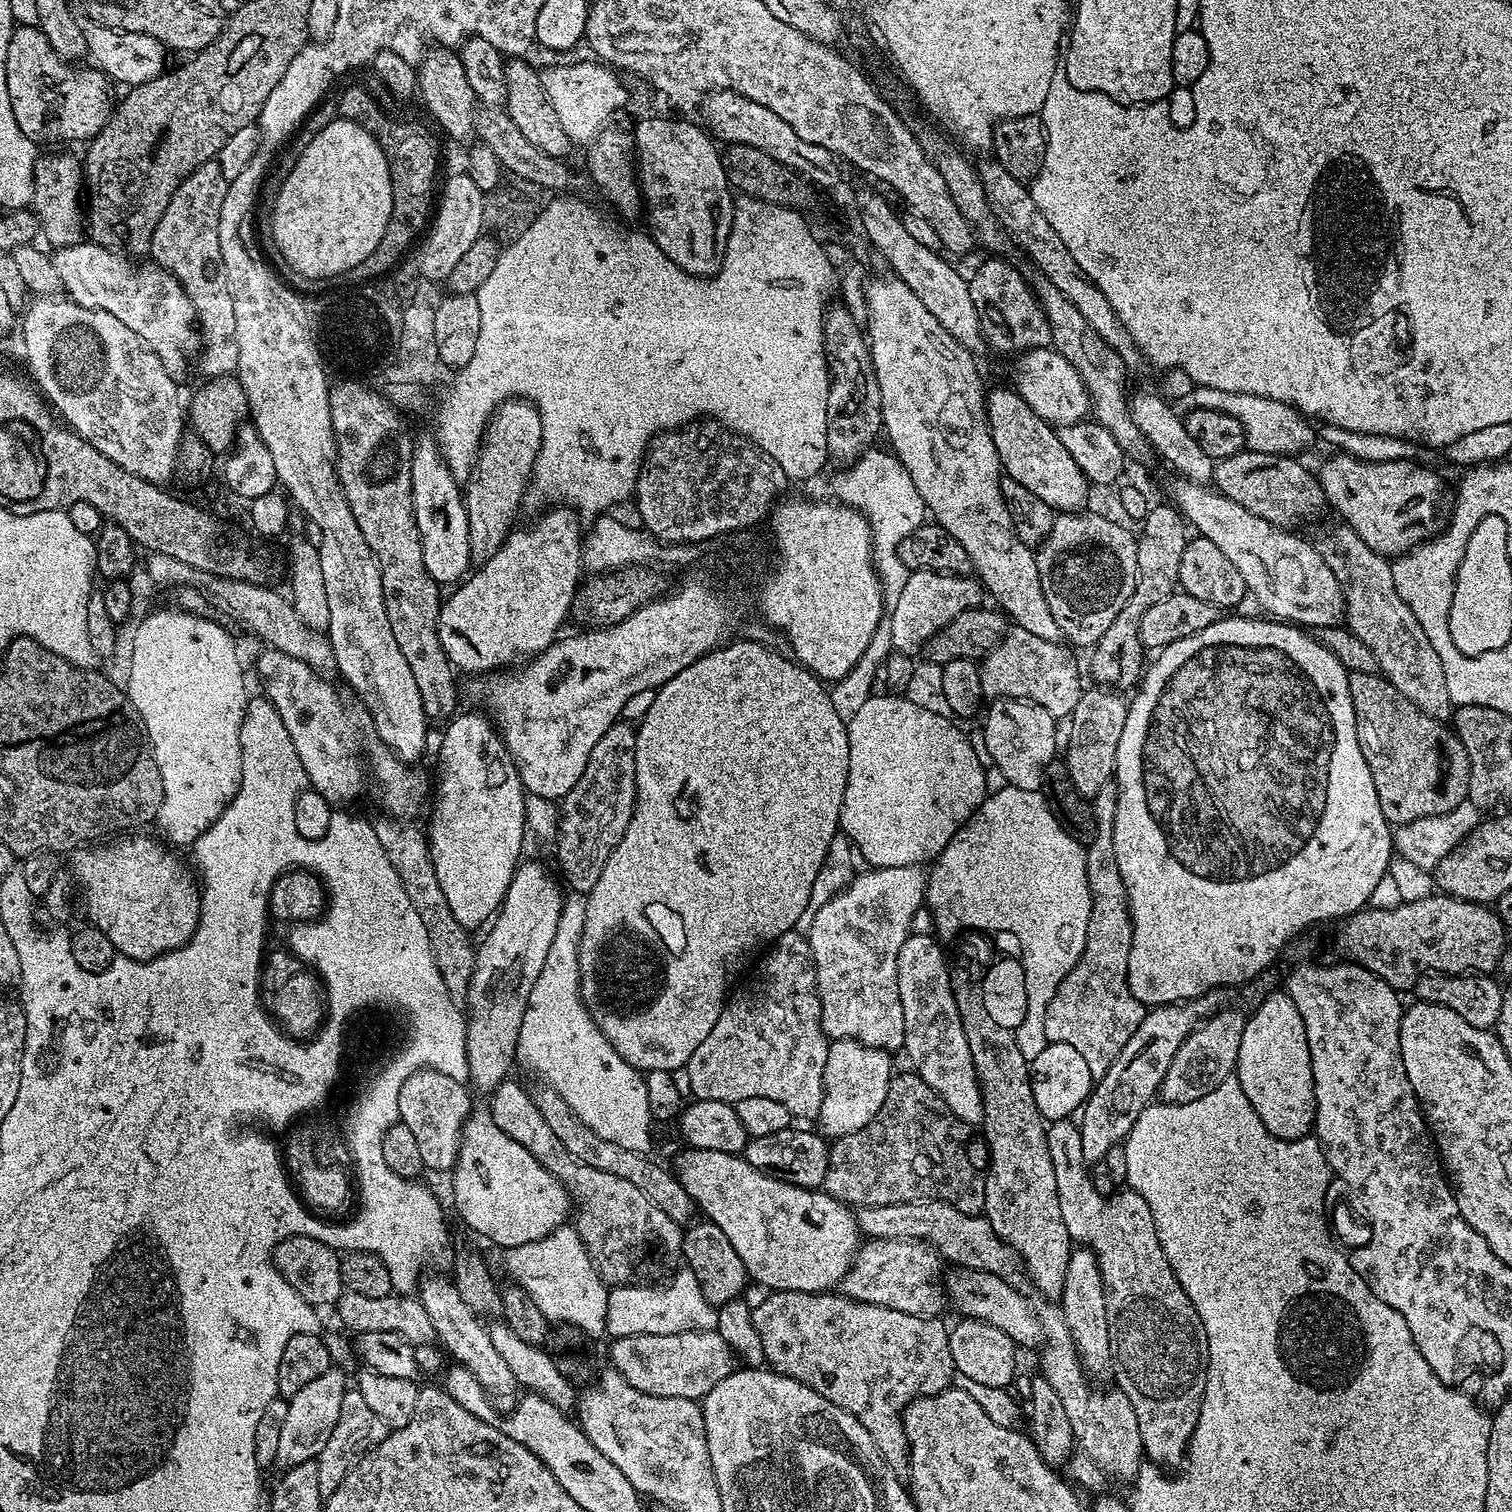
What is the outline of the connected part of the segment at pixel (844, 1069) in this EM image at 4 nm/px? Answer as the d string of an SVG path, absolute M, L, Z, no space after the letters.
M833 1040L828 1045L828 1057L826 1058L826 1070L824 1071L824 1097L820 1106L818 1122L819 1131L825 1137L835 1138L854 1134L862 1130L882 1110L882 1102L886 1102L886 1090L888 1083L892 1081L894 1069L892 1069L893 1057L882 1048L871 1048L860 1044L857 1040Z

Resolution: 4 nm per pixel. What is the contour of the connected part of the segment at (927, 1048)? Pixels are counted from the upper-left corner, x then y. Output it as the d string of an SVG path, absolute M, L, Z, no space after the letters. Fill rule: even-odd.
M910 934L906 938L906 942L902 942L902 950L898 950L898 998L902 998L902 1014L904 1015L904 1046L903 1051L908 1052L908 1056L912 1059L912 1064L915 1075L921 1076L926 1082L928 1088L933 1088L934 1091L942 1098L942 1102L946 1102L946 1106L950 1106L953 1110L958 1110L958 1115L965 1125L973 1126L979 1125L984 1118L984 1099L980 1093L980 1084L976 1081L976 1071L974 1070L974 1058L970 1058L968 1053L968 1039L962 1030L962 1018L958 1014L958 1006L954 1002L954 994L950 986L950 978L948 977L948 970L950 967L949 961L944 961L944 952L940 949L941 941L935 935L932 936L916 936L917 934Z

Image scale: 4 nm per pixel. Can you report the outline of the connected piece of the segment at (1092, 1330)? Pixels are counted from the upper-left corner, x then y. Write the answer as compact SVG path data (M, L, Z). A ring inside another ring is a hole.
M1073 1247L1070 1262L1066 1262L1066 1282L1058 1303L1064 1310L1067 1331L1076 1344L1081 1366L1089 1377L1109 1375L1112 1368L1110 1330L1106 1318L1106 1290L1102 1282L1102 1270L1098 1270L1098 1258L1089 1248Z

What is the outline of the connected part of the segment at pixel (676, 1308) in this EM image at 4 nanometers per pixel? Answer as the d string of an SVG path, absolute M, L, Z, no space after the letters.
M687 1266L681 1272L673 1271L665 1284L637 1282L616 1286L609 1291L606 1306L606 1332L609 1337L637 1336L638 1334L678 1334L697 1327L696 1320L715 1321L717 1305L702 1294L698 1278Z

